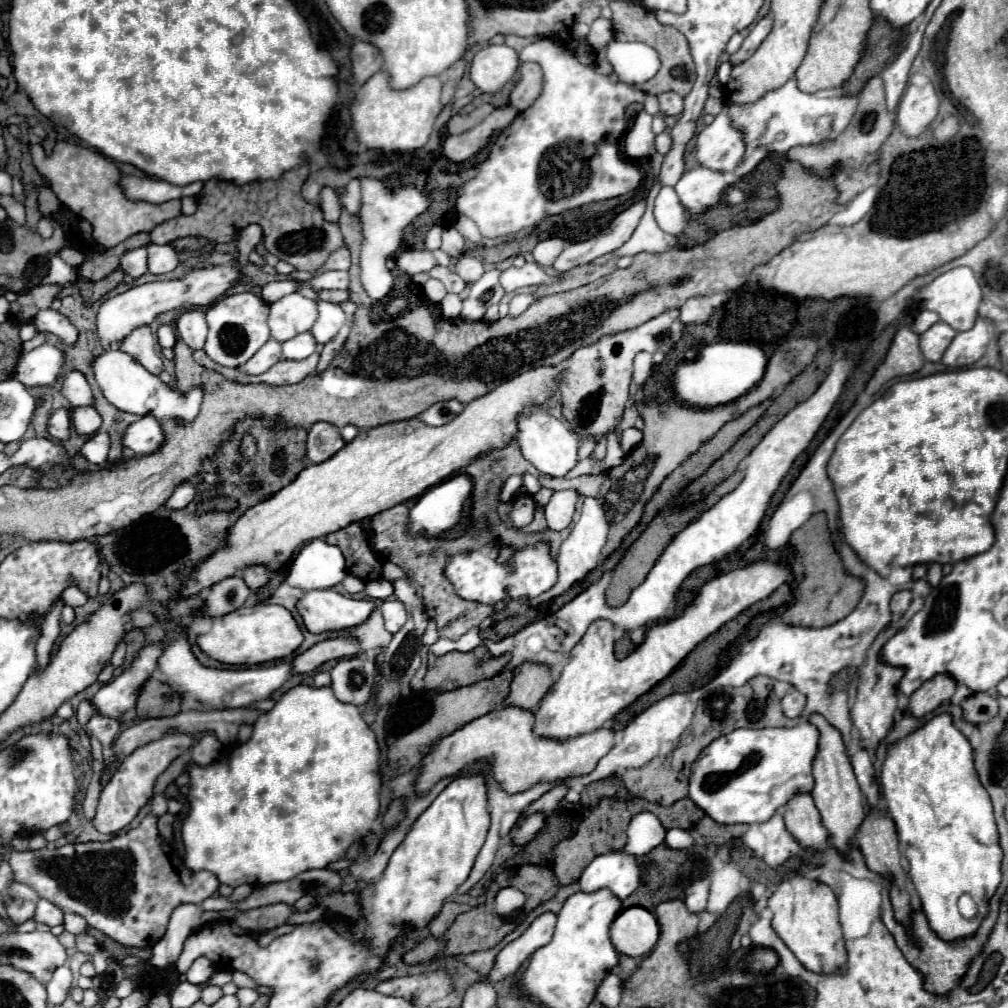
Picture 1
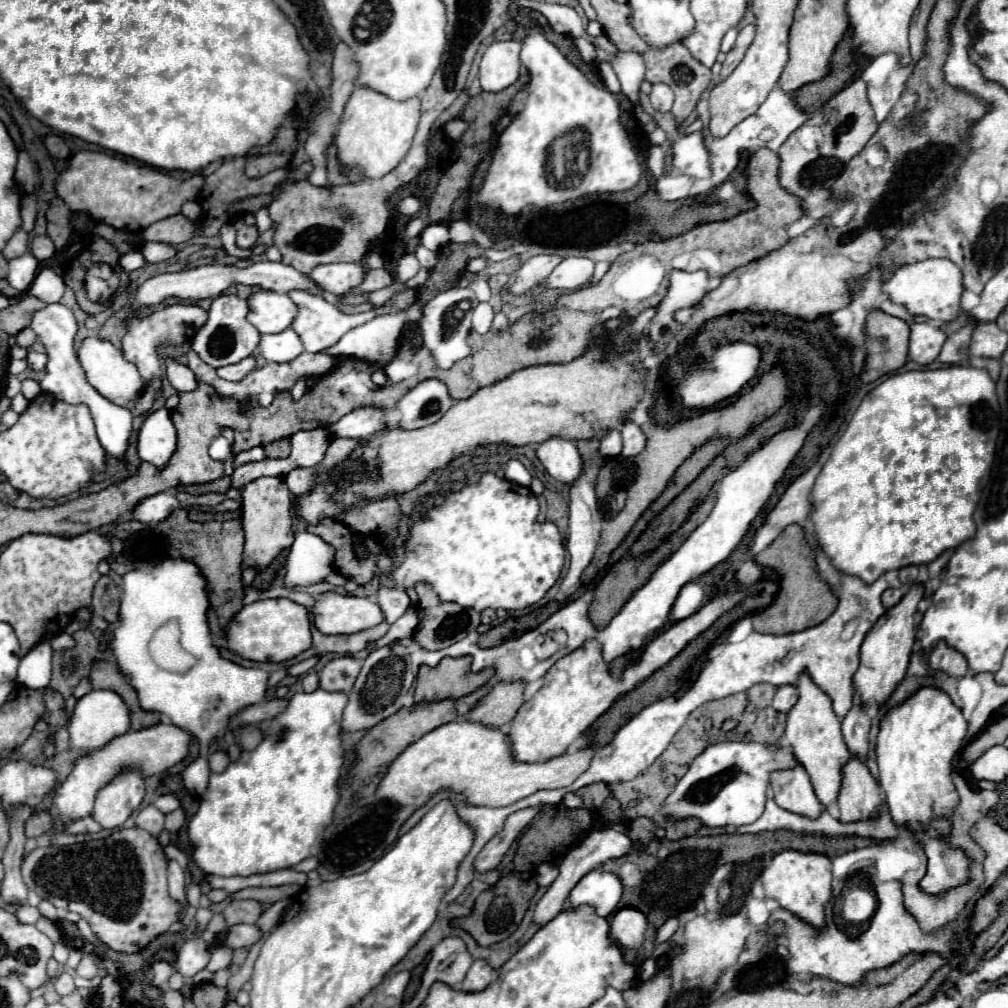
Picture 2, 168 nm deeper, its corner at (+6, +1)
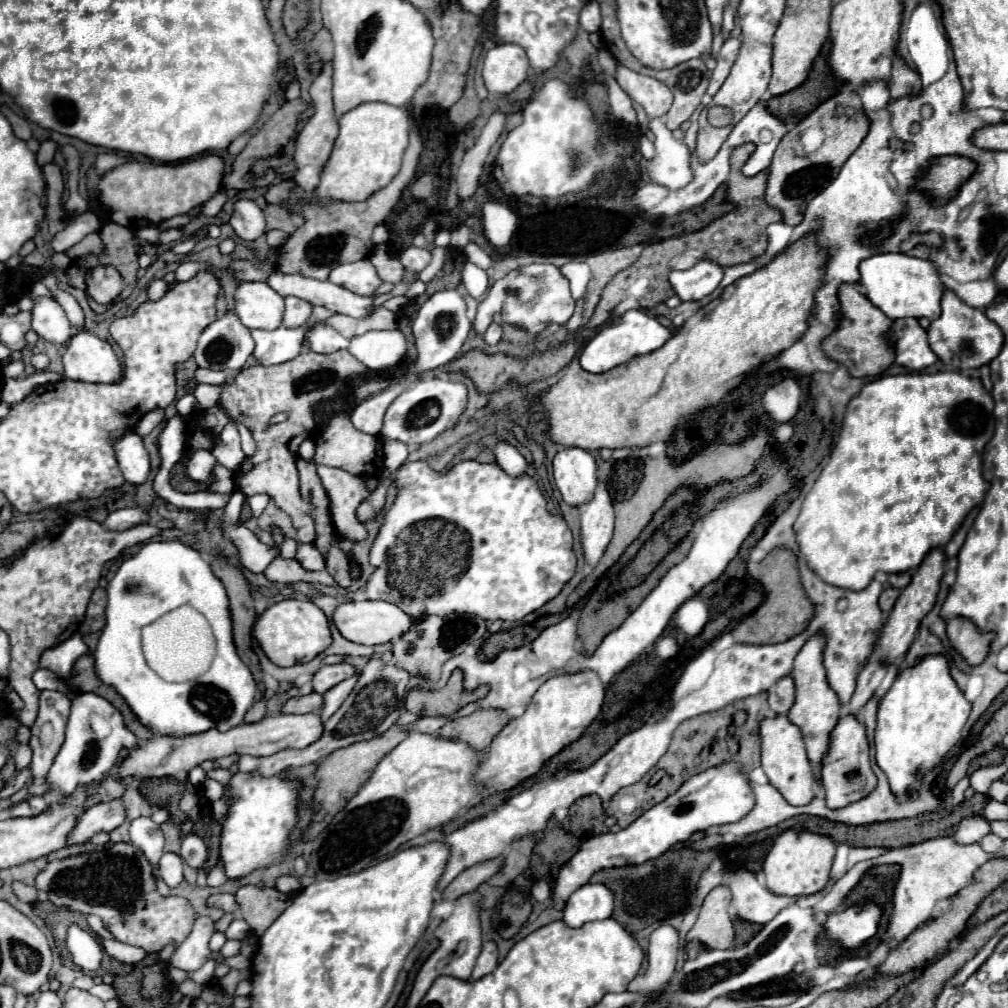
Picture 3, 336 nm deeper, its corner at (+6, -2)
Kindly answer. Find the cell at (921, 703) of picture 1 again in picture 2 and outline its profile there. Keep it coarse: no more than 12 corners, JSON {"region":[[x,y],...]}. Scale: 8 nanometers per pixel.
{"region":[[945,643],[929,653],[929,667],[949,677],[967,675],[961,653]]}

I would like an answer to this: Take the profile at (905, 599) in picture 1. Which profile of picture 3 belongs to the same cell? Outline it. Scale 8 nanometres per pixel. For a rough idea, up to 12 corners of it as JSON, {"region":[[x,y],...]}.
{"region":[[885,588],[879,596],[883,612],[891,612],[899,590]]}

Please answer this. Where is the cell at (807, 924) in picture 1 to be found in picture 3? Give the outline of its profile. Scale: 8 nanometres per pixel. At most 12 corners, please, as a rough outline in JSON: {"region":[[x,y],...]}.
{"region":[[785,830],[763,862],[767,888],[815,894],[829,882],[833,838]]}

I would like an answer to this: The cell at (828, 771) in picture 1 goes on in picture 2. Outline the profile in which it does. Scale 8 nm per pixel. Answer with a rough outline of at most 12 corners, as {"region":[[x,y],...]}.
{"region":[[807,675],[781,743],[823,807],[851,755],[829,697]]}

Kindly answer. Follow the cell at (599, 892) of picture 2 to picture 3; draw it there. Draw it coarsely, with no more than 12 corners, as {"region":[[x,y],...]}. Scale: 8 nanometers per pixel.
{"region":[[603,884],[573,892],[563,922],[579,928],[613,914],[613,894]]}

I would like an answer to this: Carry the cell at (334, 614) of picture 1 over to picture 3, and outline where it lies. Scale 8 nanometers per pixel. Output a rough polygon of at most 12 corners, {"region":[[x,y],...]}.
{"region":[[383,600],[345,602],[333,622],[357,644],[387,644],[411,616]]}

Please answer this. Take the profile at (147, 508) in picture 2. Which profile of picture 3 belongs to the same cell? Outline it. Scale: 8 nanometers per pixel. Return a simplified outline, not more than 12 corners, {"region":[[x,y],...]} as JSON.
{"region":[[121,508],[105,518],[107,530],[121,532],[147,522],[141,508]]}

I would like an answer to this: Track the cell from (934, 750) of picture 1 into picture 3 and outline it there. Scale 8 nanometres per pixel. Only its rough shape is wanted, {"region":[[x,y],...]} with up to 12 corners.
{"region":[[943,654],[879,700],[876,761],[905,800],[959,742],[971,704]]}

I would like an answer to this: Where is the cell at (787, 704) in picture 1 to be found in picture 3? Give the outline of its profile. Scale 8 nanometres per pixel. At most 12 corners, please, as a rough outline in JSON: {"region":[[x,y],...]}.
{"region":[[791,676],[777,680],[767,690],[775,714],[787,714],[795,702]]}

